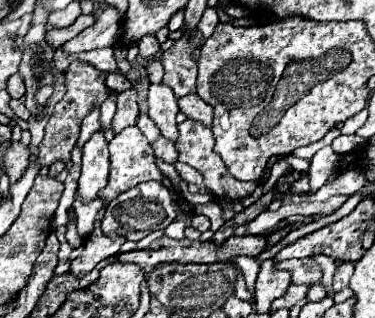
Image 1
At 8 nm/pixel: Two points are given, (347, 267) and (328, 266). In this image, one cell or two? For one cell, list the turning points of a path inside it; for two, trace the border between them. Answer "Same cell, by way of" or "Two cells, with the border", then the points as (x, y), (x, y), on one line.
Two cells, with the border (331, 290), (333, 276), (335, 270), (337, 269), (337, 266)

